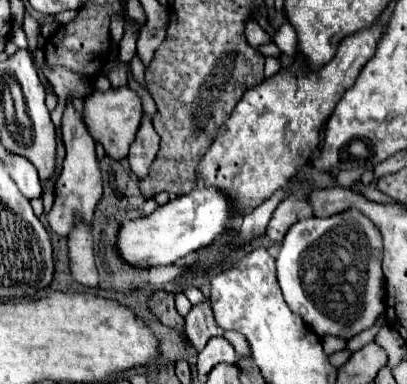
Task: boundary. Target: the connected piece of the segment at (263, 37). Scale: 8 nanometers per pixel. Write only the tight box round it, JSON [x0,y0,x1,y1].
[244,18,270,49]

